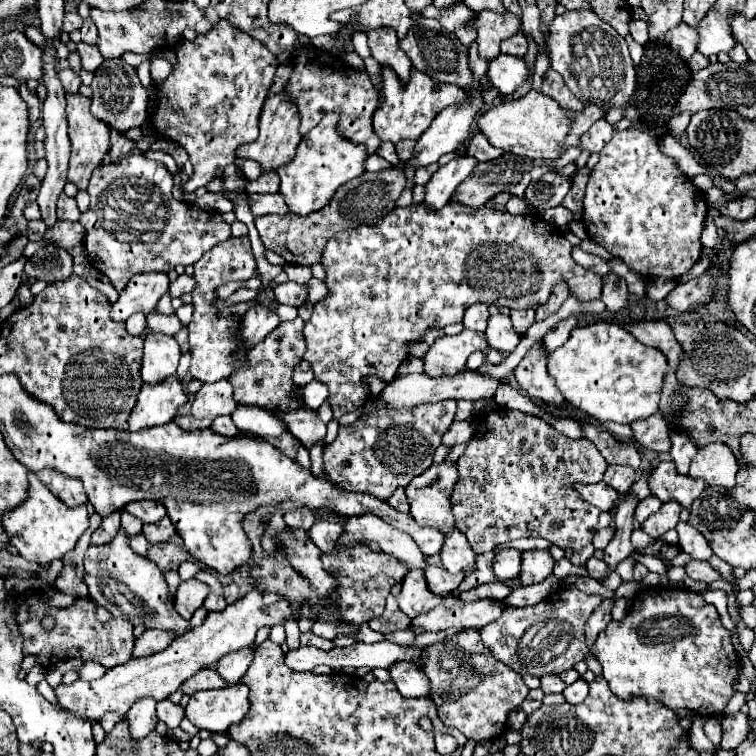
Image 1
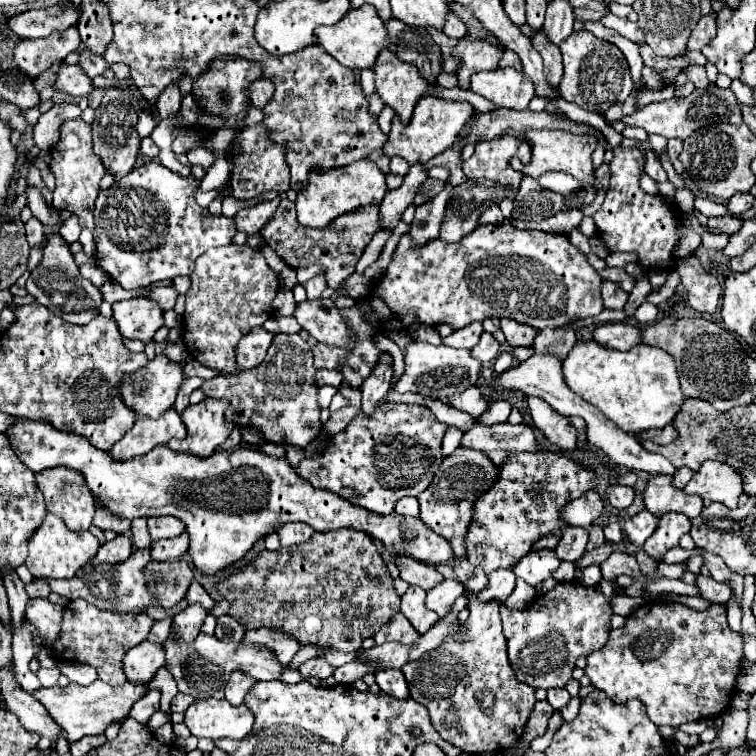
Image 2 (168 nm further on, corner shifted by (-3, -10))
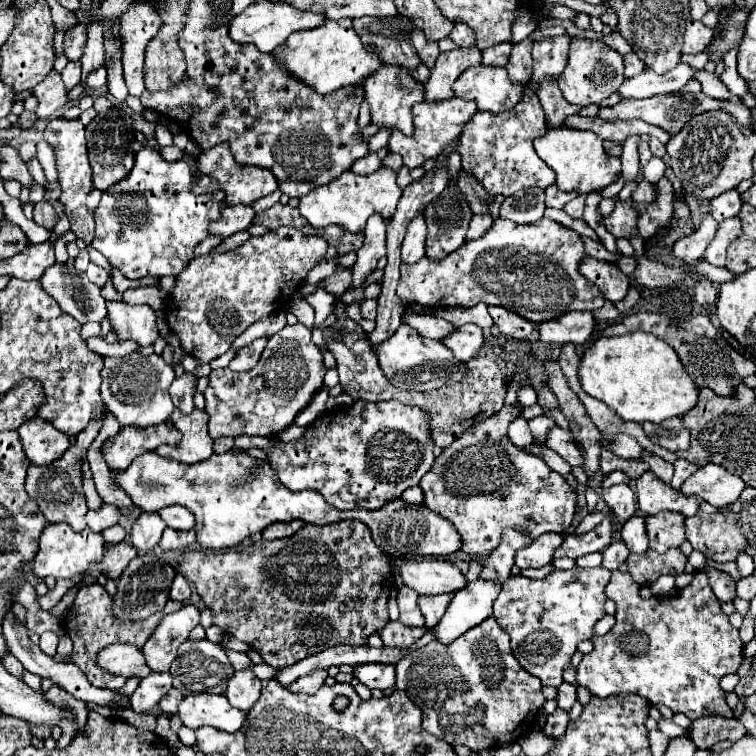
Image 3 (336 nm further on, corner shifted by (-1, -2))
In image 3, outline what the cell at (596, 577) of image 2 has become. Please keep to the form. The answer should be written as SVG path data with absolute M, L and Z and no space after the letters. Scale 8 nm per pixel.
M592 552L592 554L586 554L582 558L576 560L576 564L580 568L594 568L594 566L600 566L602 564L602 552Z

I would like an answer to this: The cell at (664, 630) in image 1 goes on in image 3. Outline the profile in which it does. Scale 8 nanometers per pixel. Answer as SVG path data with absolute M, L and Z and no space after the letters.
M614 570L606 584L606 596L616 602L616 624L604 636L594 636L594 650L584 654L576 668L576 682L586 686L592 694L608 698L622 692L632 692L646 698L650 704L668 706L672 712L682 712L690 720L720 714L732 718L732 710L726 704L726 692L720 688L720 678L728 672L736 672L742 664L742 640L738 630L728 622L728 616L720 608L720 600L714 596L704 572L696 572L694 580L674 596L640 598L638 584L628 572Z

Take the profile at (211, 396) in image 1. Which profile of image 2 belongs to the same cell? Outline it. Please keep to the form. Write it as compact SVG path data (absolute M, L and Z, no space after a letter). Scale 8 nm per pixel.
M204 398L200 404L188 406L180 418L188 430L184 442L168 442L168 448L174 452L194 454L198 458L208 458L214 454L214 448L228 438L234 426L228 426L224 410L228 402Z

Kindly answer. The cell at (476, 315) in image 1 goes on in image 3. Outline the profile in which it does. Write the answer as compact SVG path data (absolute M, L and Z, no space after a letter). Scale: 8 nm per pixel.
M404 314L402 316L404 322L408 322L416 332L420 332L426 338L436 338L442 340L446 338L446 334L450 334L450 330L454 328L450 322L442 320L442 318L434 318L428 314Z

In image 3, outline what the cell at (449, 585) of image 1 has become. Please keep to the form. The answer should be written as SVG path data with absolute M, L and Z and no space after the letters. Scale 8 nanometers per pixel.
M436 594L436 596L420 596L418 605L424 618L426 618L426 628L432 628L440 622L446 606L450 604L454 594Z

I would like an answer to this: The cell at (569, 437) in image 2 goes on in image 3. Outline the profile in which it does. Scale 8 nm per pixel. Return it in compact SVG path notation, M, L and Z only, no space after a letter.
M558 424L552 426L546 436L546 446L552 448L554 452L558 452L570 466L582 466L582 452L574 444L570 430L560 428Z

